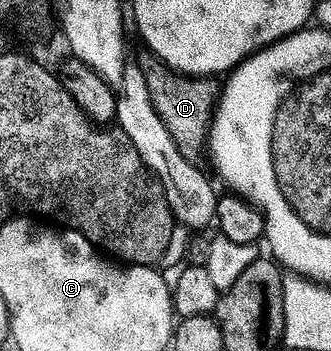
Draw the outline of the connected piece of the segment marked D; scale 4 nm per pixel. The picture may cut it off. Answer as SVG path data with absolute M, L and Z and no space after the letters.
M149 51L137 58L138 67L146 77L152 103L159 117L163 119L177 149L189 162L200 164L204 160L205 150L210 138L211 120L215 106L222 93L222 84L218 78L188 77L168 68L159 57Z

